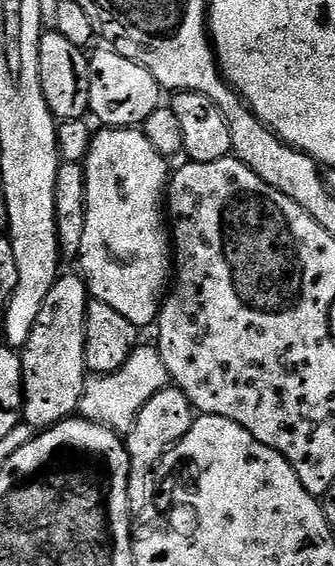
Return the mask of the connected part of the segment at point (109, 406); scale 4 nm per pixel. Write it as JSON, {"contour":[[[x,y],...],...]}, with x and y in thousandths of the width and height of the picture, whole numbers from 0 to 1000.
{"contour":[[[418,608],[403,613],[385,636],[361,643],[361,650],[331,661],[263,666],[236,708],[233,730],[272,746],[304,746],[349,767],[376,770],[391,765],[421,721],[433,721],[433,714],[445,714],[445,707],[457,707],[469,693],[499,687],[501,680],[504,663],[493,636],[475,627],[472,617],[460,610]]]}

